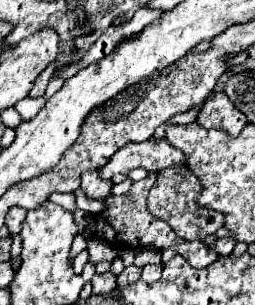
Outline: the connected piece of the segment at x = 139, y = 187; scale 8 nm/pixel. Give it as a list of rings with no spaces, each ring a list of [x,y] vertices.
[[[149,172],[149,176],[145,180],[139,180],[139,182],[133,182],[131,184],[131,190],[127,194],[121,194],[121,196],[109,196],[105,198],[105,208],[103,212],[95,214],[93,216],[93,230],[91,234],[95,238],[101,238],[113,246],[129,246],[129,248],[141,248],[141,246],[153,246],[157,250],[175,250],[179,252],[183,258],[187,258],[187,262],[191,262],[193,268],[205,268],[209,264],[213,264],[219,254],[211,248],[207,248],[201,240],[195,240],[195,242],[189,242],[189,240],[183,240],[179,238],[169,226],[167,222],[163,220],[155,220],[149,212],[147,212],[147,194],[149,190],[153,188],[157,180],[157,172]]]

